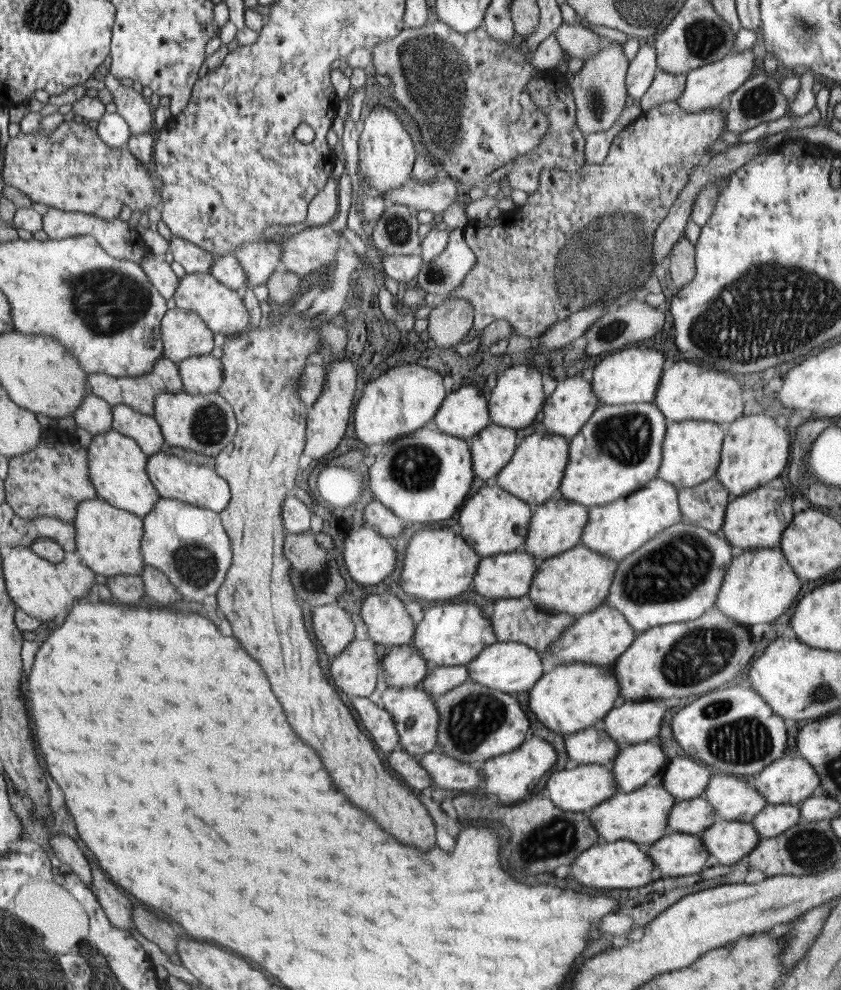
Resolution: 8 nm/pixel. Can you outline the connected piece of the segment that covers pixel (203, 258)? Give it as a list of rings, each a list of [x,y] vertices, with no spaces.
[[[171,236],[169,249],[174,260],[179,262],[187,273],[210,273],[214,256],[211,252],[196,246],[193,242],[179,236]]]

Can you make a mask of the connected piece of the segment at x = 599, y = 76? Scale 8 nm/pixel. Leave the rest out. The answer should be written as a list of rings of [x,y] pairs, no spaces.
[[[605,41],[602,50],[592,58],[584,60],[584,66],[573,74],[571,87],[576,106],[577,125],[584,135],[604,132],[612,128],[620,118],[628,100],[626,71],[629,67],[630,62],[624,56],[622,44]]]

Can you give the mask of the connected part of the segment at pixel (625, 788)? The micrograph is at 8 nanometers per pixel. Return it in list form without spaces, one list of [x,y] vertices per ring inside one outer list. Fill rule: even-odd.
[[[636,744],[620,750],[610,769],[616,776],[619,792],[628,793],[644,786],[664,764],[666,756],[660,746]]]

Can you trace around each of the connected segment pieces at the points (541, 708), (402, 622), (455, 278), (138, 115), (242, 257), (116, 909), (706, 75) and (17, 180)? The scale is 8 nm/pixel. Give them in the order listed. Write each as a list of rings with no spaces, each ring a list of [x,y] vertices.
[[[564,663],[550,666],[545,675],[529,690],[530,710],[550,730],[574,734],[596,725],[620,702],[620,684],[612,666],[587,663]]]
[[[368,596],[360,612],[368,636],[376,644],[391,648],[410,643],[414,636],[414,624],[396,596]]]
[[[464,228],[449,229],[449,244],[442,254],[425,265],[425,271],[418,273],[418,289],[446,298],[450,291],[460,286],[476,266],[476,253],[465,239]]]
[[[110,72],[105,76],[106,87],[113,94],[112,103],[116,104],[117,114],[127,121],[132,135],[142,134],[152,127],[152,110],[149,100],[136,90],[123,86]]]
[[[264,238],[257,242],[247,242],[232,252],[247,274],[247,289],[267,284],[269,276],[281,268],[282,253],[280,245],[266,243]]]
[[[86,854],[85,857],[88,858],[87,861],[93,874],[92,891],[101,903],[101,907],[105,909],[106,916],[122,930],[135,930],[133,904],[118,891],[118,886],[104,874],[96,859],[92,858],[90,854]]]
[[[756,47],[744,50],[740,54],[729,54],[716,63],[706,64],[706,67],[690,71],[686,76],[684,92],[675,103],[686,113],[698,113],[704,112],[705,109],[718,108],[718,102],[724,100],[724,96],[732,95],[734,91],[737,91],[738,88],[747,82],[748,76],[754,70],[754,51],[756,51]]]
[[[78,119],[64,121],[49,133],[40,130],[30,134],[20,132],[10,139],[6,147],[4,176],[6,186],[20,189],[32,202],[59,208],[64,212],[80,211],[88,215],[97,215],[107,221],[118,218],[124,206],[131,208],[137,216],[163,202],[160,188],[154,186],[148,168],[137,159],[136,155],[133,155],[133,152],[130,152],[130,149],[107,145],[99,136],[94,124]]]

